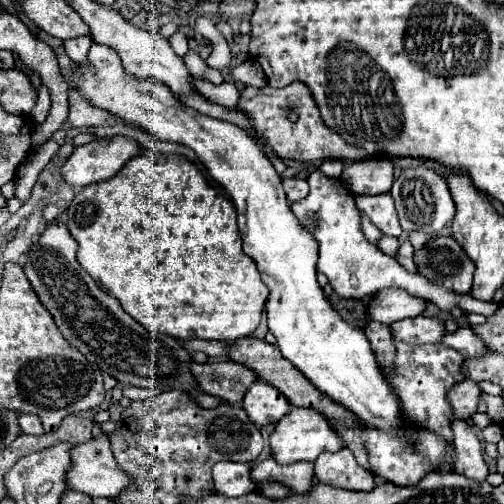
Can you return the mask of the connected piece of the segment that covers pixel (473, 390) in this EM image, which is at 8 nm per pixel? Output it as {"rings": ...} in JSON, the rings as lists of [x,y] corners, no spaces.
{"rings":[[[460,381],[446,393],[446,399],[456,419],[470,419],[470,415],[476,413],[478,397],[480,397],[480,387],[474,381]]]}

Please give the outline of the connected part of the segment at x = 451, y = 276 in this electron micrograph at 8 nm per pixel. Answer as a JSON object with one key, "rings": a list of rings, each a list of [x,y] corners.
{"rings":[[[432,237],[414,253],[420,275],[434,285],[444,285],[454,293],[468,293],[472,287],[472,261],[464,257],[454,237]]]}

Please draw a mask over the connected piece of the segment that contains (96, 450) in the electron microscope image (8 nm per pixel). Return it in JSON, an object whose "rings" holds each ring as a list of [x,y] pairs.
{"rings":[[[102,433],[98,439],[90,439],[84,445],[78,445],[70,451],[70,467],[66,471],[64,483],[70,491],[80,491],[90,497],[116,497],[128,485],[128,477],[118,469],[112,451],[108,449],[108,439]]]}

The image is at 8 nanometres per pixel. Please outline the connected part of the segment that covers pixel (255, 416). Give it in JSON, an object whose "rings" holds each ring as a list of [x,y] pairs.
{"rings":[[[262,379],[252,383],[252,387],[244,395],[242,405],[250,421],[258,425],[278,423],[284,417],[284,413],[288,413],[290,409],[288,399]]]}

